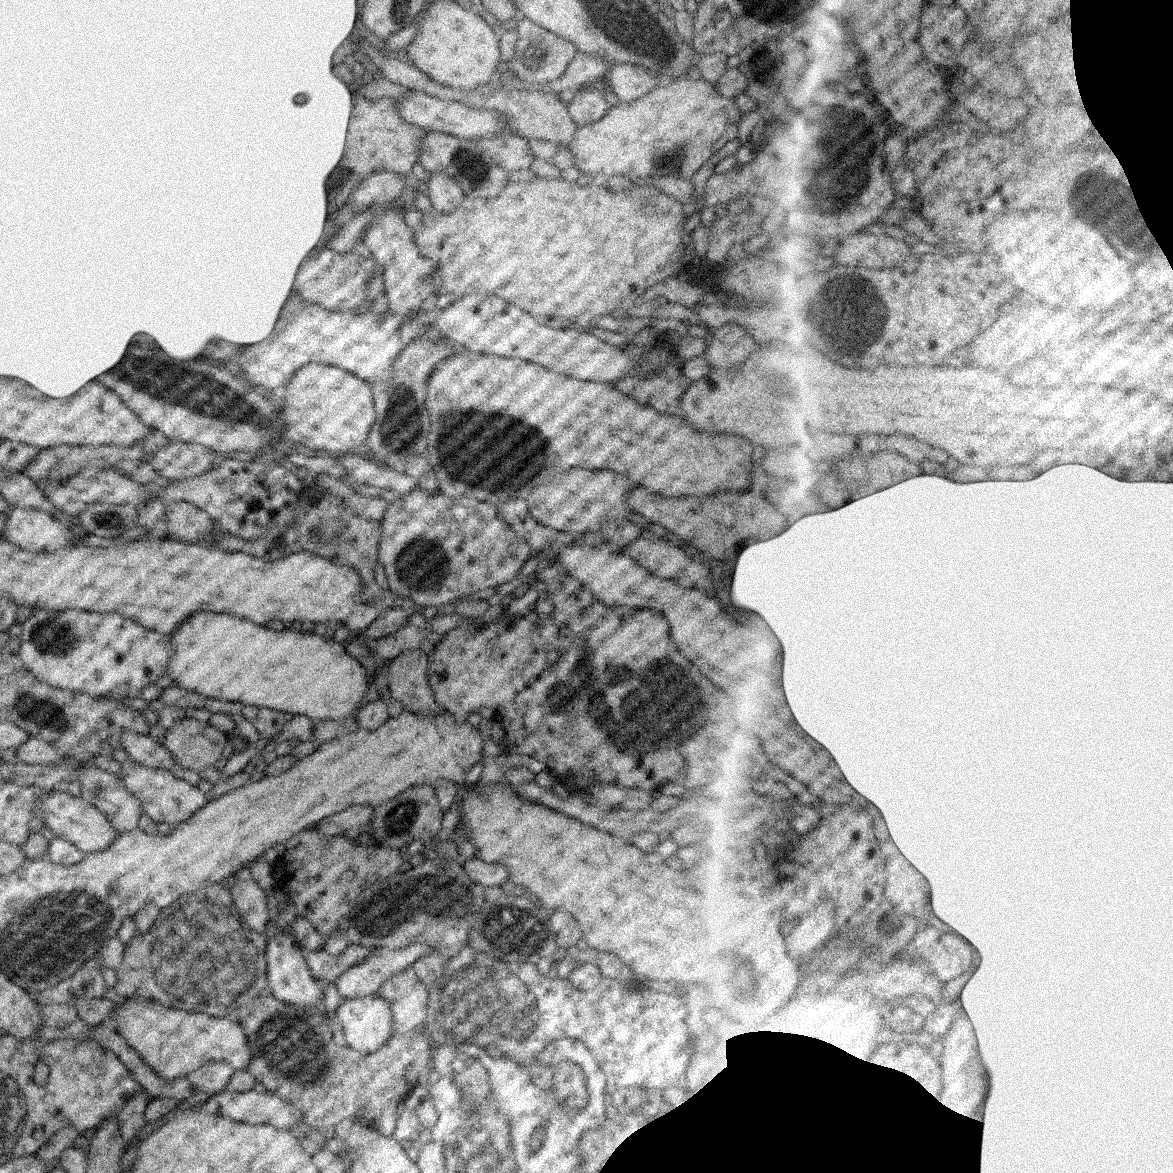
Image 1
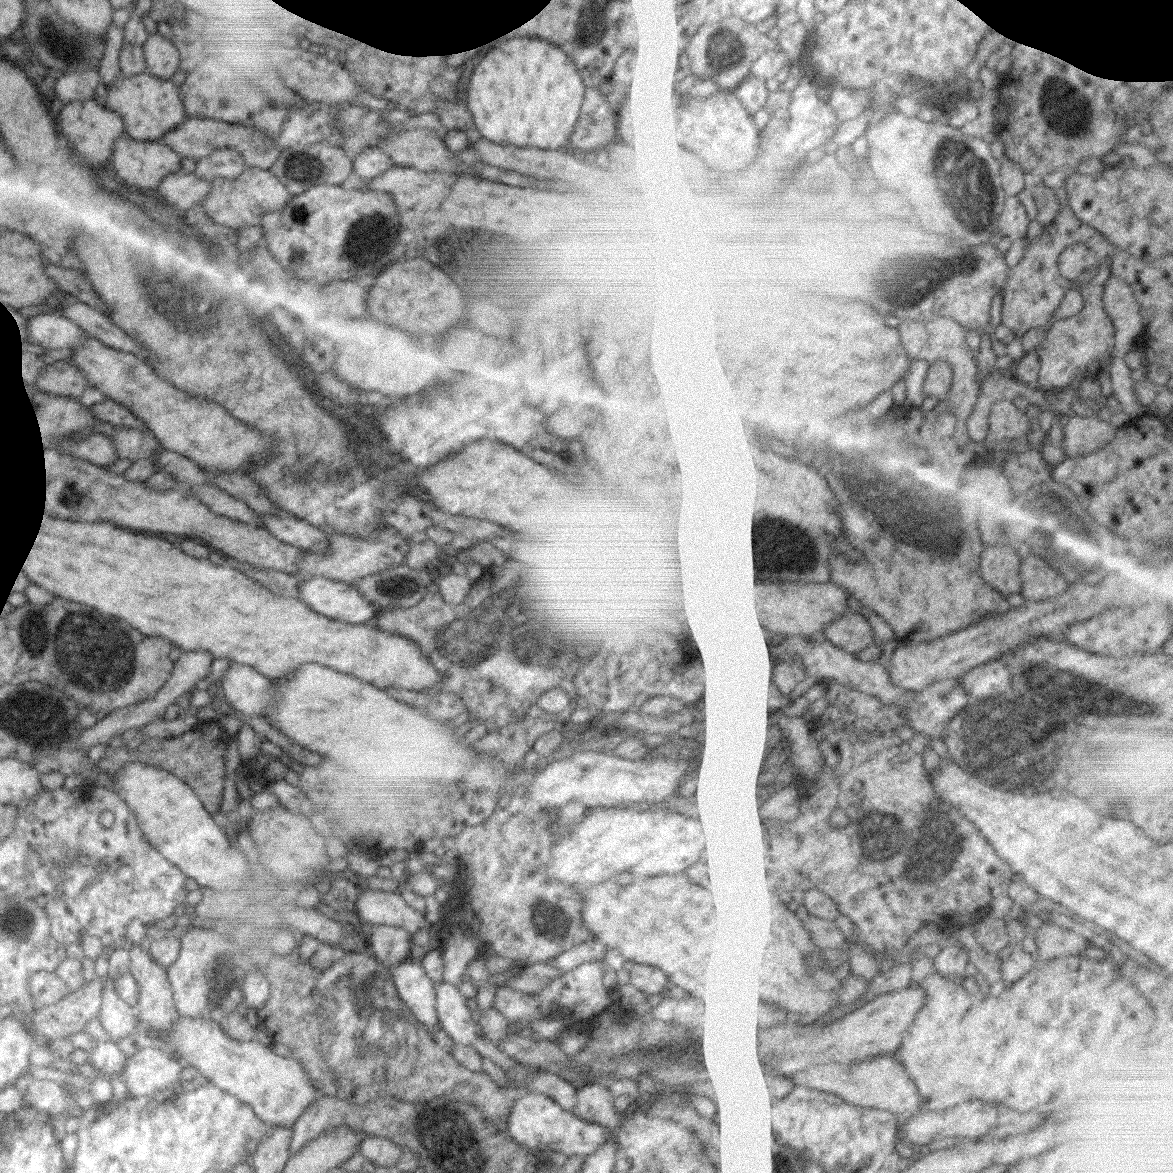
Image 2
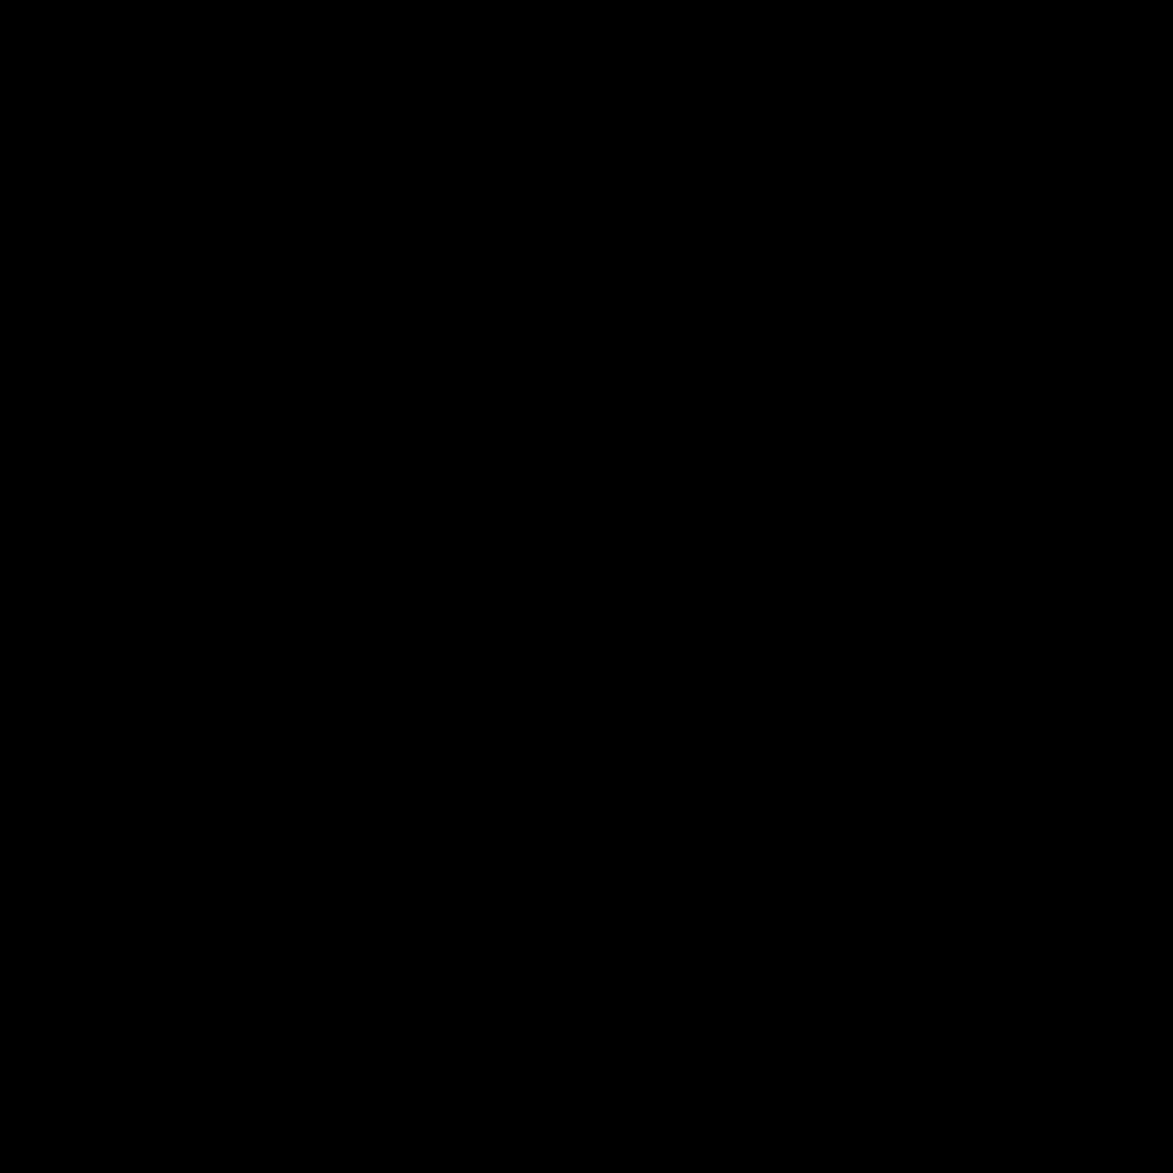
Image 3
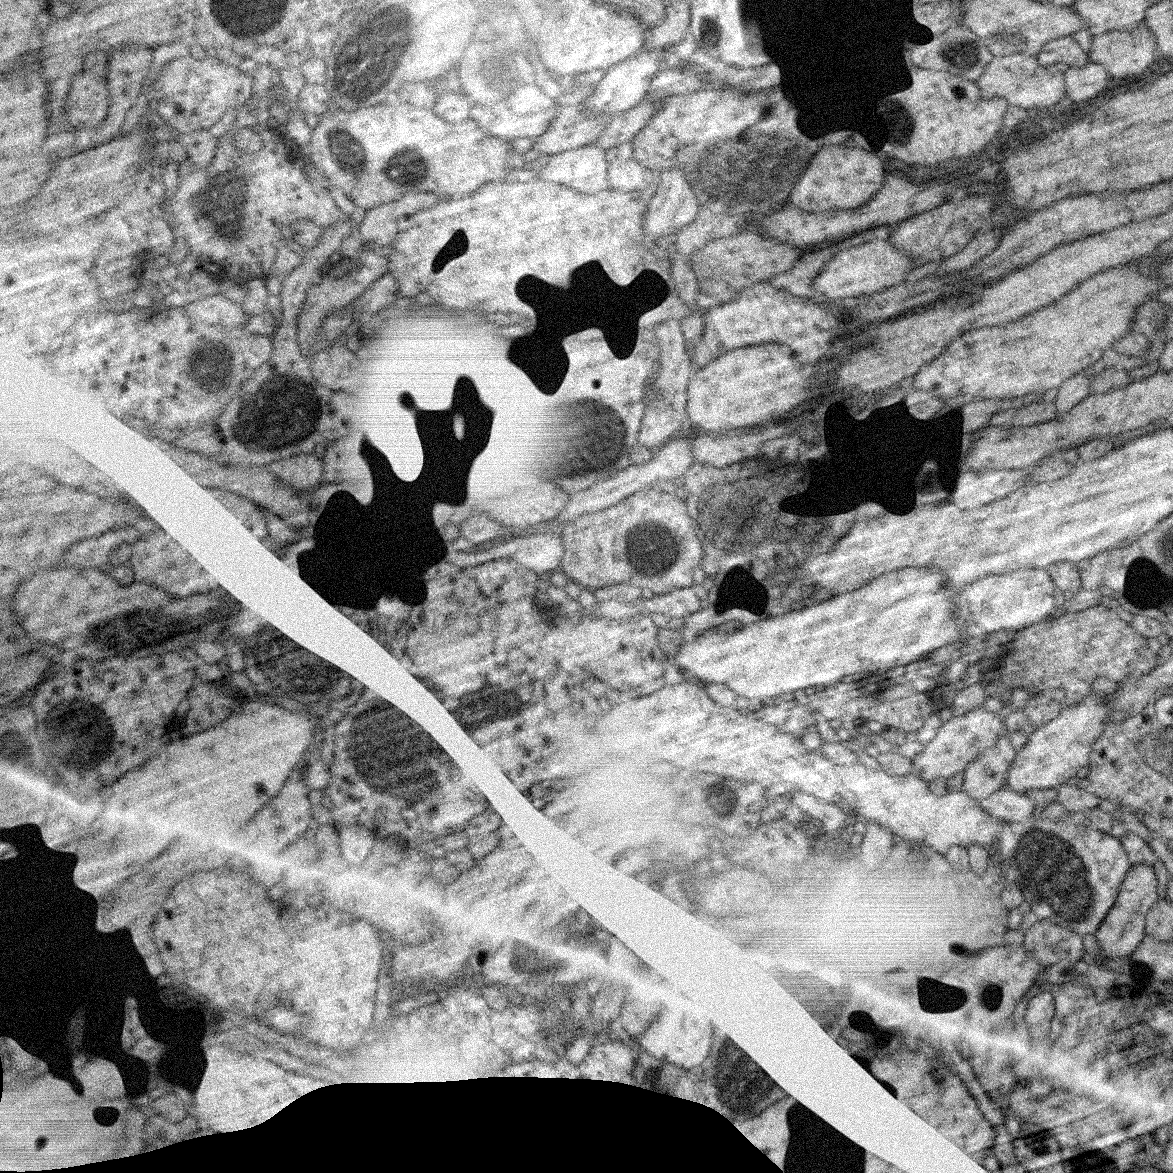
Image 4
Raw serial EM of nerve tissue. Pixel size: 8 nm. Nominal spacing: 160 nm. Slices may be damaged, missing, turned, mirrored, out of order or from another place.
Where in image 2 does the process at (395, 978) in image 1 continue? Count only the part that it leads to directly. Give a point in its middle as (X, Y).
(595, 1107)

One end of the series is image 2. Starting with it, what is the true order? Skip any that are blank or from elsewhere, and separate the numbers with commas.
2, 4, 1

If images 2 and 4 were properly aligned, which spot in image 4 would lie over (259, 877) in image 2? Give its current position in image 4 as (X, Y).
(1025, 767)

